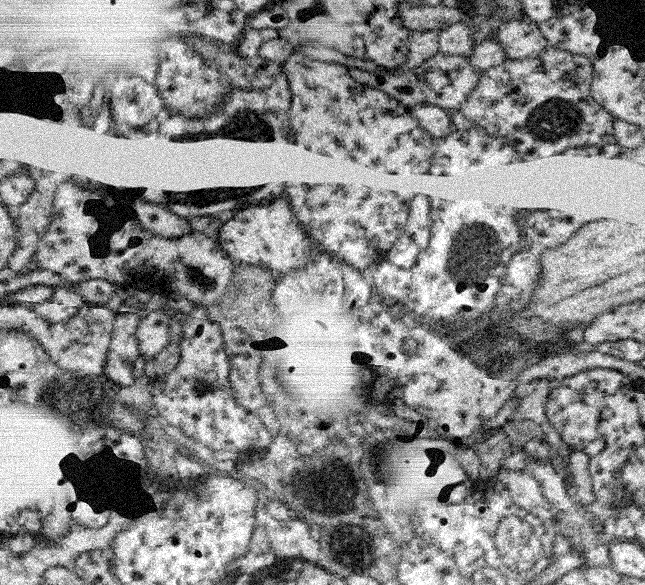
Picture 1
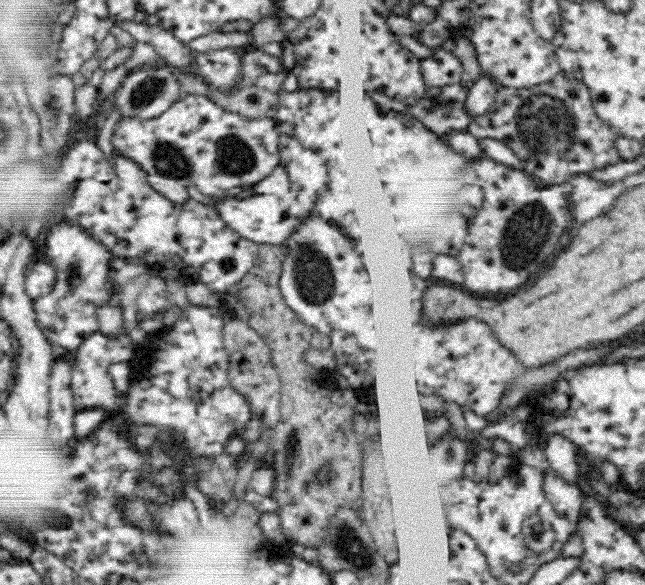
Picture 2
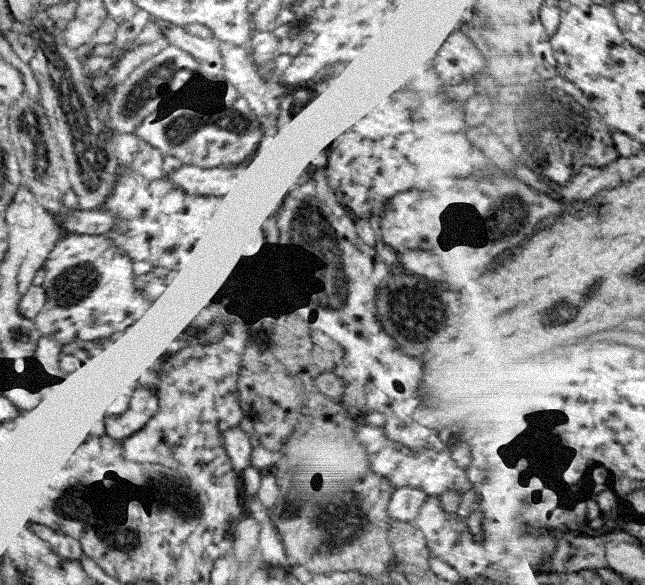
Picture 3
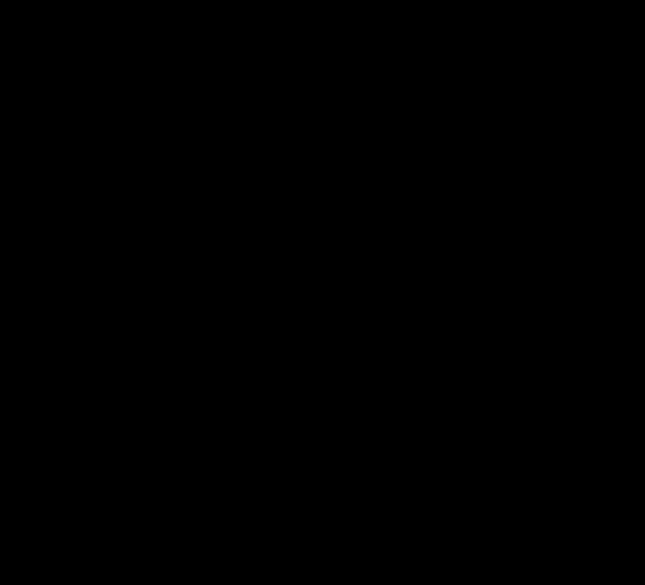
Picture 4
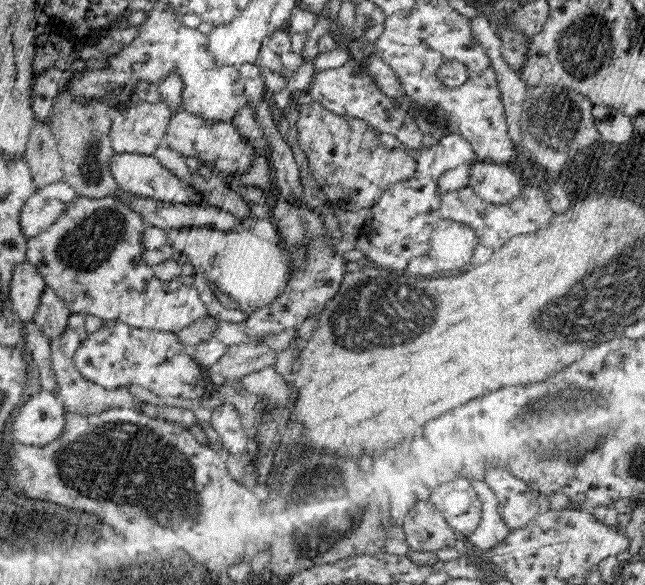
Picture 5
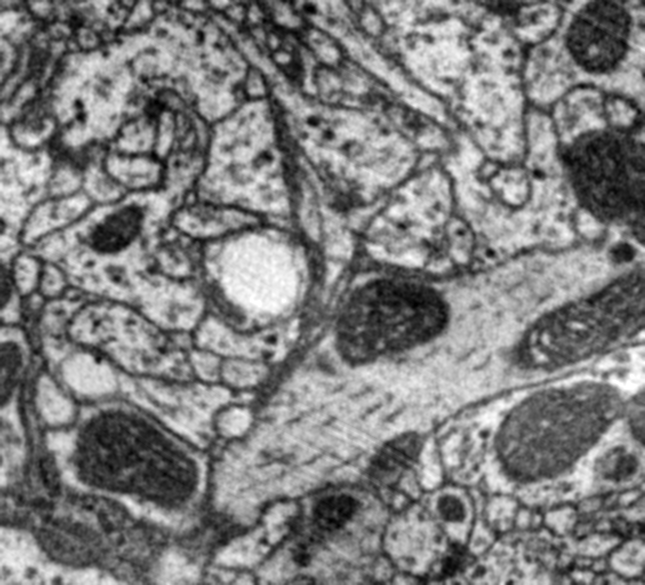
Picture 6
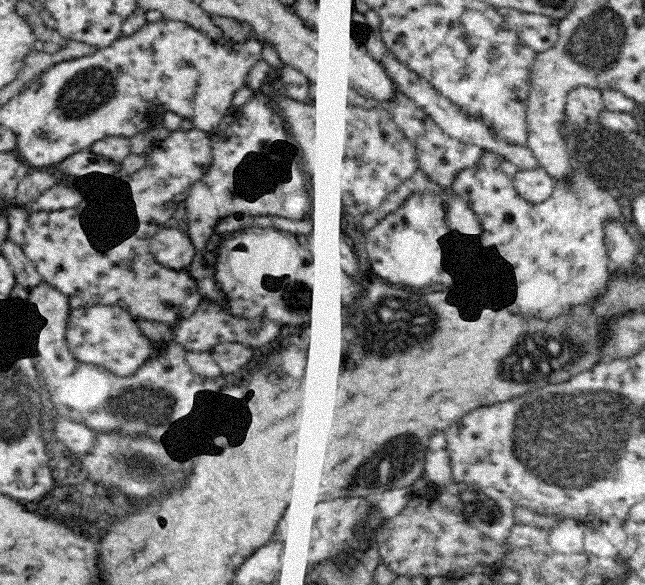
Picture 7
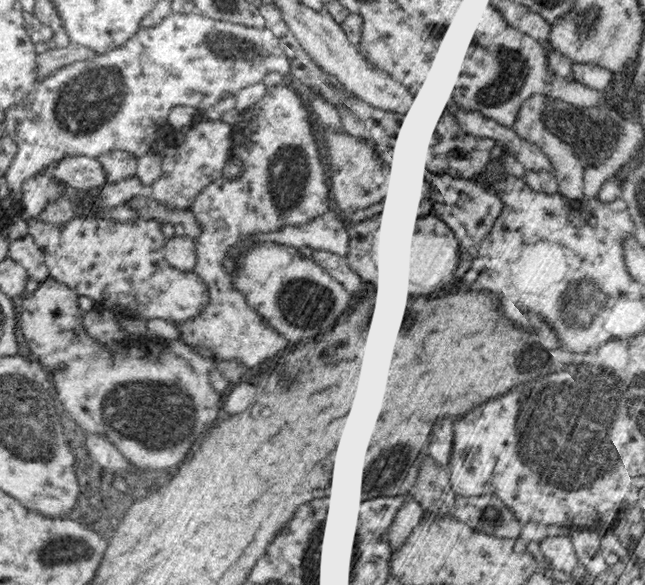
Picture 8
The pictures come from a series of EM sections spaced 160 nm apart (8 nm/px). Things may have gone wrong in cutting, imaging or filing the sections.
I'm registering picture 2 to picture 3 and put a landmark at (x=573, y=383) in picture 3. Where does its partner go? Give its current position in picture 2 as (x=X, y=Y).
(x=609, y=397)

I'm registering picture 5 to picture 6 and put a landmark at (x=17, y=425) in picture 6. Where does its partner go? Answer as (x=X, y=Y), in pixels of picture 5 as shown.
(x=22, y=447)

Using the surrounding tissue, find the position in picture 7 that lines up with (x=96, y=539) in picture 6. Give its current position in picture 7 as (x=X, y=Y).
(x=86, y=531)

